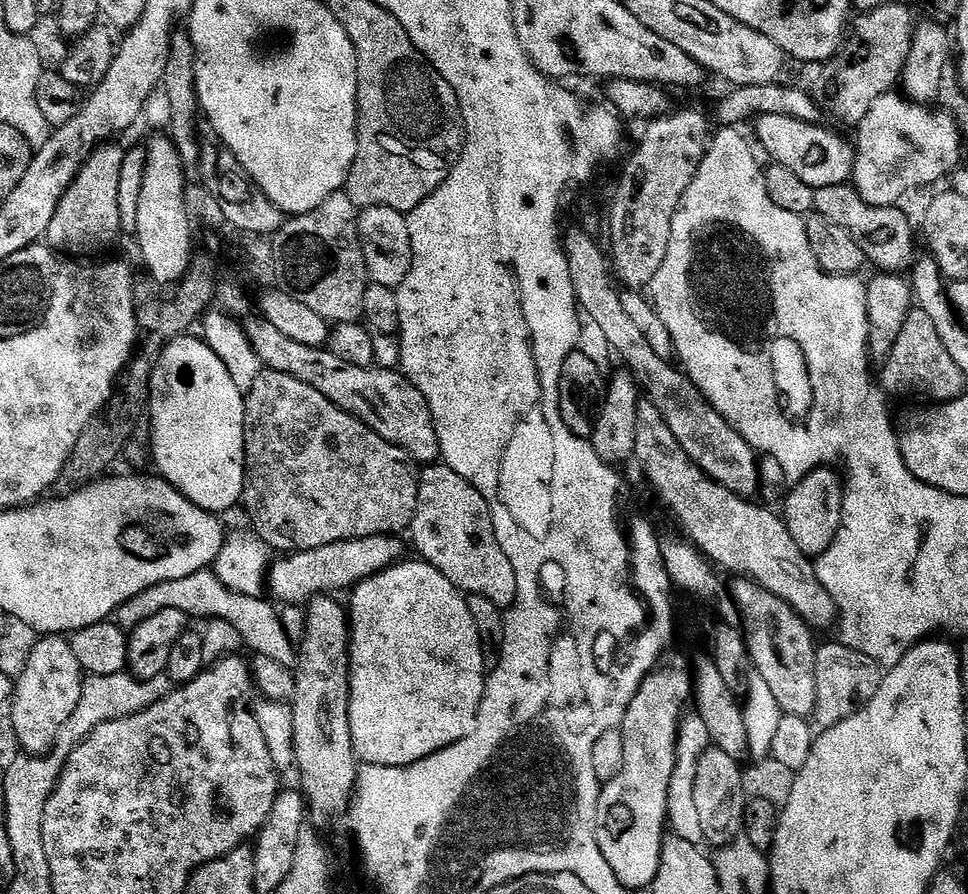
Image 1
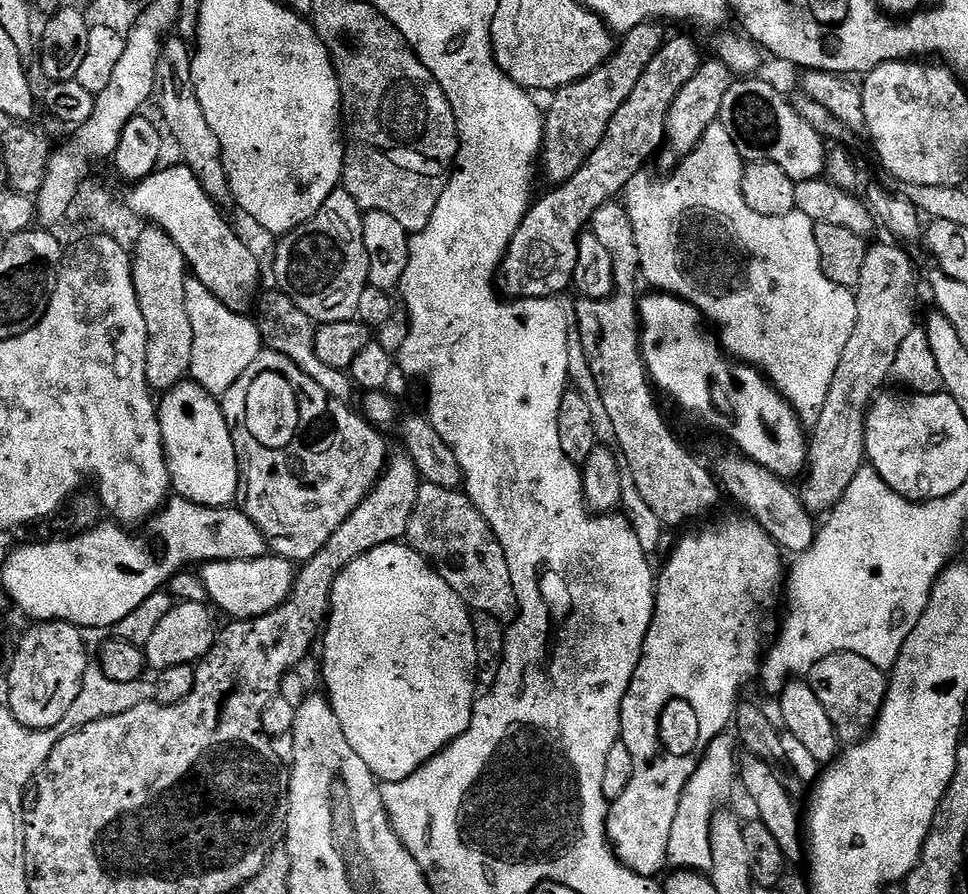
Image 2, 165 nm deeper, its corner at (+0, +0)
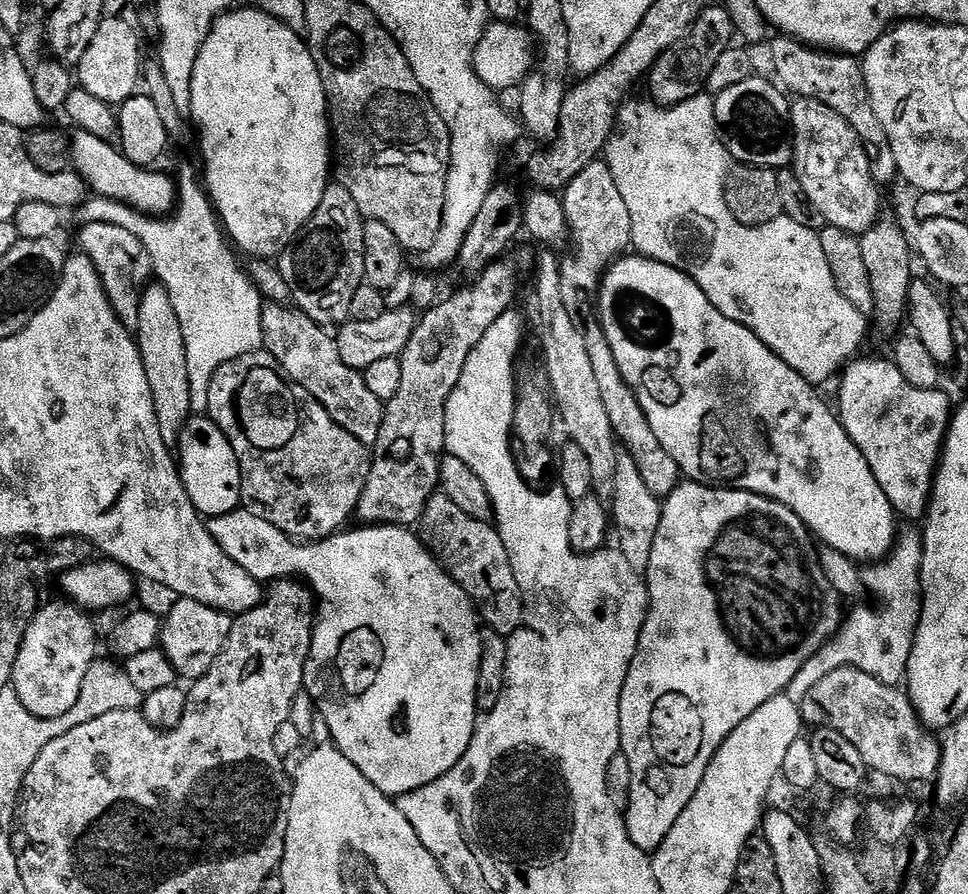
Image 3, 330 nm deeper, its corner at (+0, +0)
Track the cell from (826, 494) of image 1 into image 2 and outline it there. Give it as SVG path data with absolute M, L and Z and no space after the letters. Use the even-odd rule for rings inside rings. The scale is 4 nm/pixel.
M892 244L869 247L866 262L862 262L862 278L858 278L858 287L854 290L858 306L854 334L850 334L850 342L846 342L846 350L842 350L838 370L834 370L834 382L830 382L822 418L818 418L810 430L804 488L801 487L799 493L806 510L813 514L828 512L839 500L841 503L854 478L860 475L860 469L865 467L866 418L872 401L885 387L883 384L889 383L894 358L906 334L918 324L916 268L904 253L907 251Z

